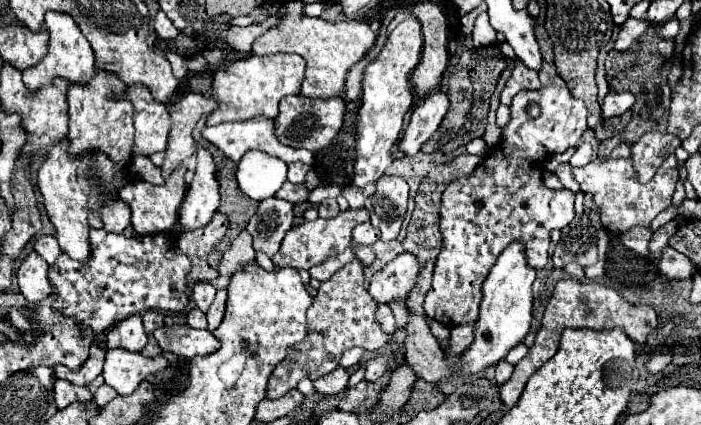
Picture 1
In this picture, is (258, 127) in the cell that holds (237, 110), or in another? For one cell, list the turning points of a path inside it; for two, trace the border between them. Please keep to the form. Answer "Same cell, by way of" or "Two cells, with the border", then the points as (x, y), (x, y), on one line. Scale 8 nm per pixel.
Two cells, with the border (204, 125), (216, 126), (224, 123), (244, 122), (245, 120), (250, 120), (256, 117), (267, 117), (270, 119), (275, 119)

